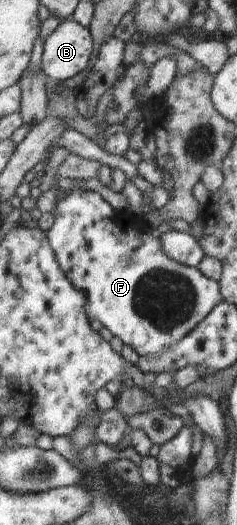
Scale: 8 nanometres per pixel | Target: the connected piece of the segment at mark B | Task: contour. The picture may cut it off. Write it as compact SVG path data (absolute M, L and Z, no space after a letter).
M67 19L61 21L45 40L41 71L51 82L63 84L89 64L92 54L92 34L89 28Z

